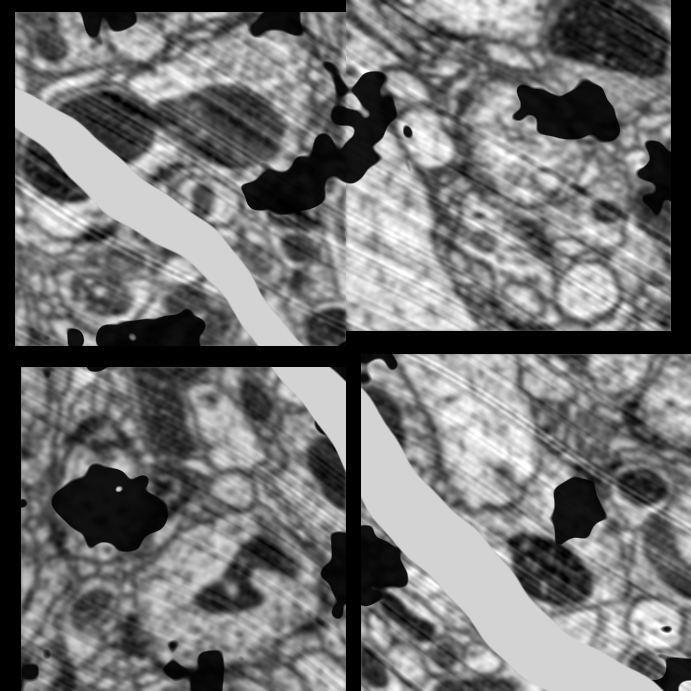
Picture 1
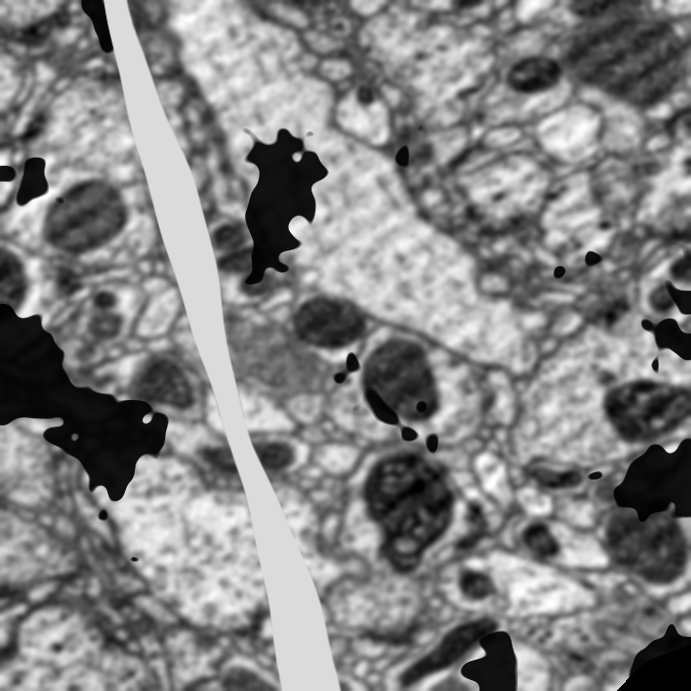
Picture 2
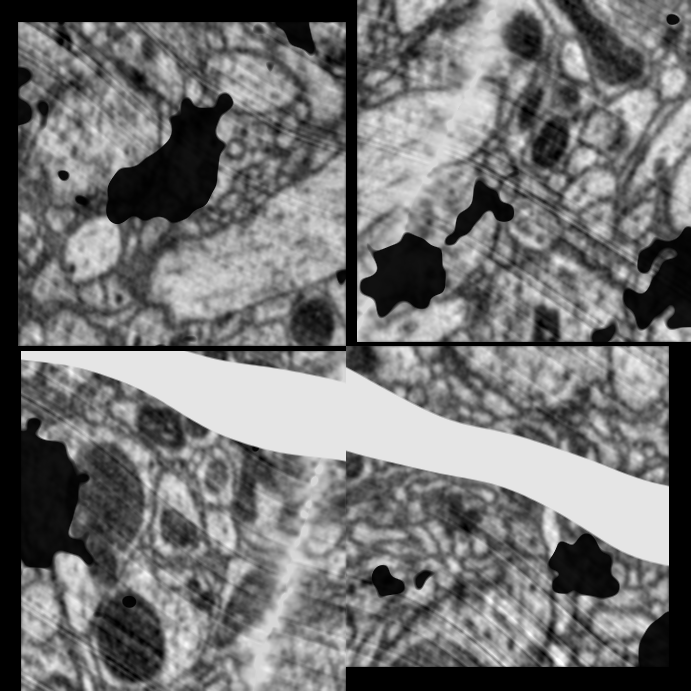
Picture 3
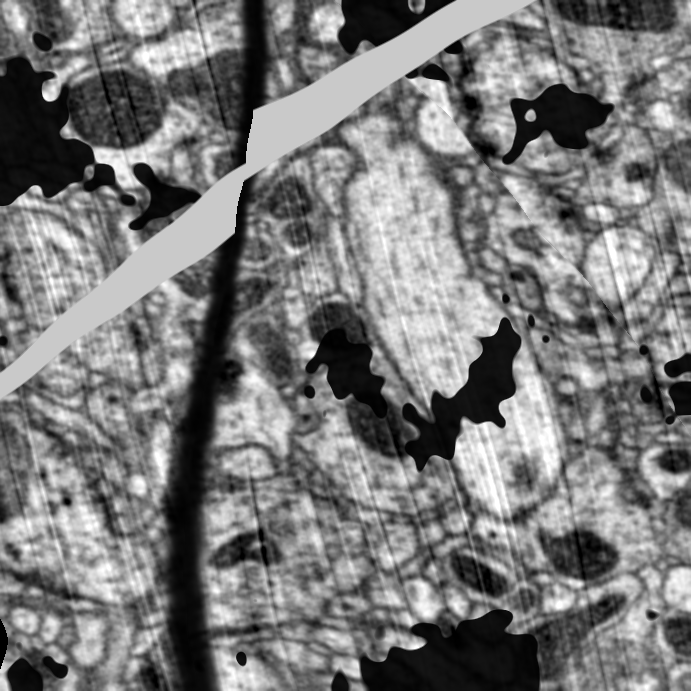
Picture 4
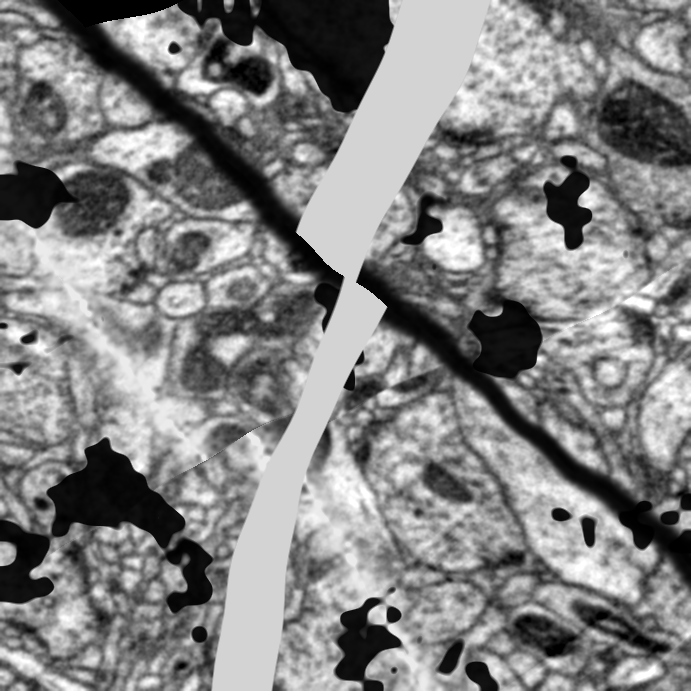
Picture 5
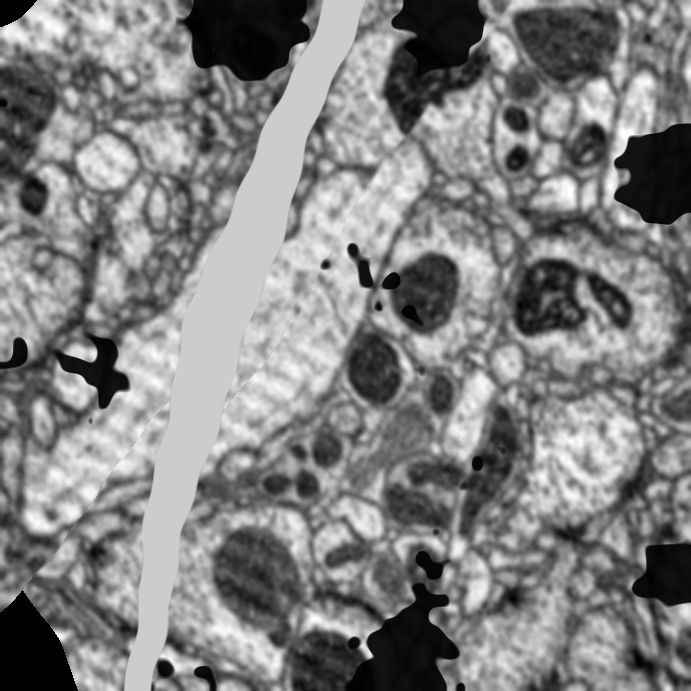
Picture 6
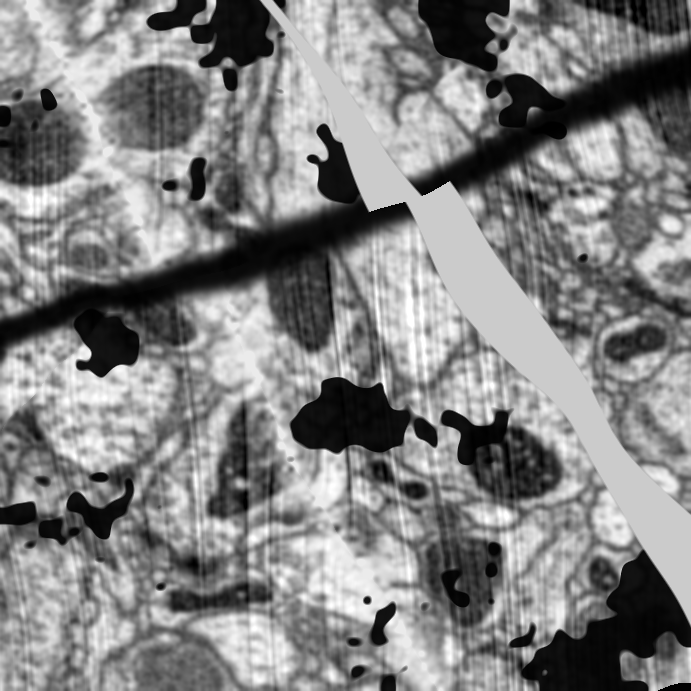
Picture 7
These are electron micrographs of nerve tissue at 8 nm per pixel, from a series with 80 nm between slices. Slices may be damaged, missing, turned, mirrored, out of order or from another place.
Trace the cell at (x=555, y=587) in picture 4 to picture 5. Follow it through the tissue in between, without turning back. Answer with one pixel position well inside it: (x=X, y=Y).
(x=632, y=672)

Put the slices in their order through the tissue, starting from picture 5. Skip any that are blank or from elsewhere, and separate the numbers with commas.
5, 3, 4, 1, 6, 7, 2

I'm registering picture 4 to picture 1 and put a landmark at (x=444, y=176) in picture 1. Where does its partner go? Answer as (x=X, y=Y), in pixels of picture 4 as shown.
(x=474, y=170)

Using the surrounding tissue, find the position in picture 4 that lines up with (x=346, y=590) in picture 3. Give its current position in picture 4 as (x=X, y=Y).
(x=118, y=391)

